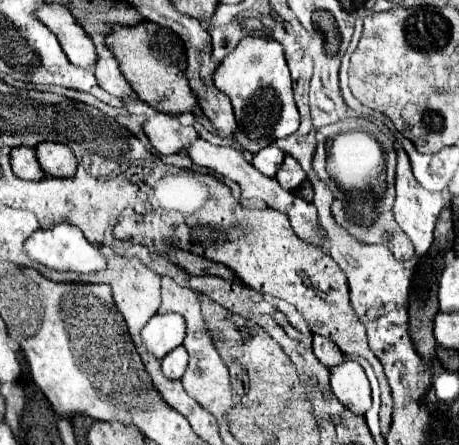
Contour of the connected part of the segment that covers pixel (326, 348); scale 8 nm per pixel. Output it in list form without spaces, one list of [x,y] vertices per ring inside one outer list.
[[[319,334],[313,336],[313,352],[319,358],[319,362],[323,362],[327,368],[339,366],[343,362],[343,352],[337,348],[335,342],[331,342],[325,336]]]

